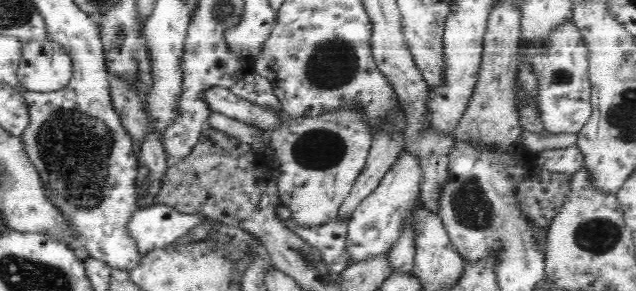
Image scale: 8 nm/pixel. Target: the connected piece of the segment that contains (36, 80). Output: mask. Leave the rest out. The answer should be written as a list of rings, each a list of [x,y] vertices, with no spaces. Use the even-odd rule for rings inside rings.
[[[51,38],[21,41],[16,77],[26,90],[54,93],[70,81],[72,73],[72,58],[67,54],[66,48],[61,43]]]

